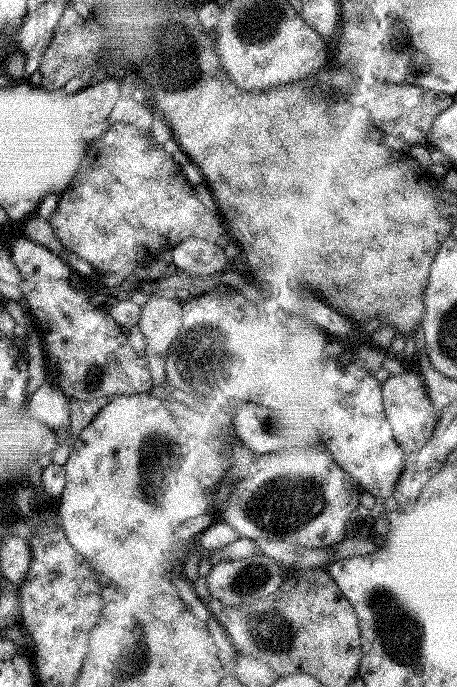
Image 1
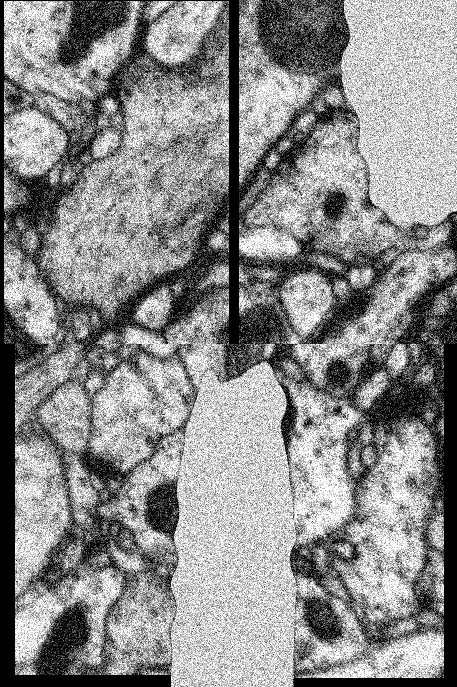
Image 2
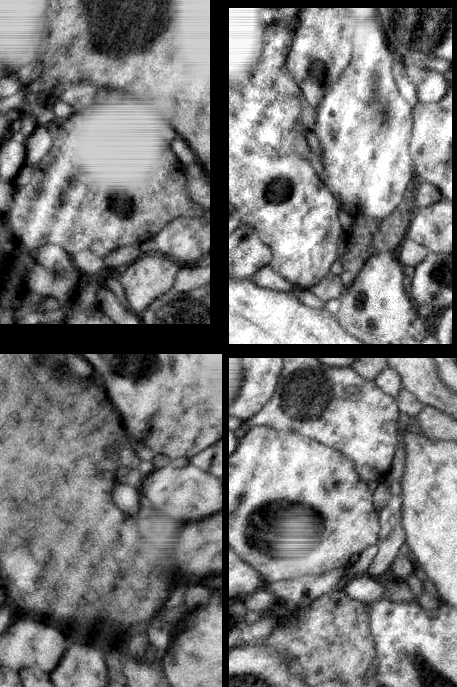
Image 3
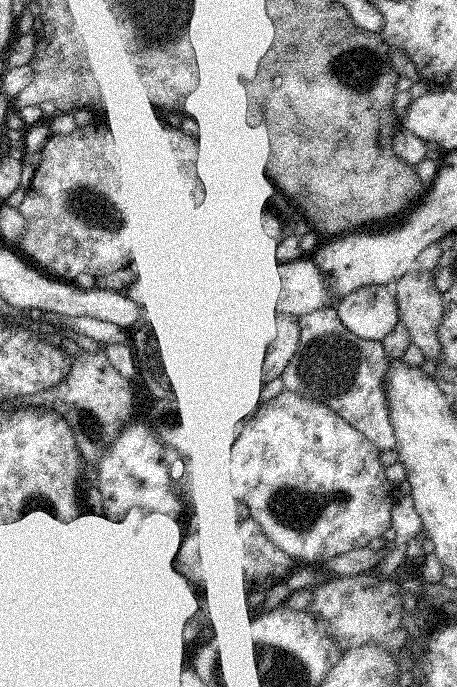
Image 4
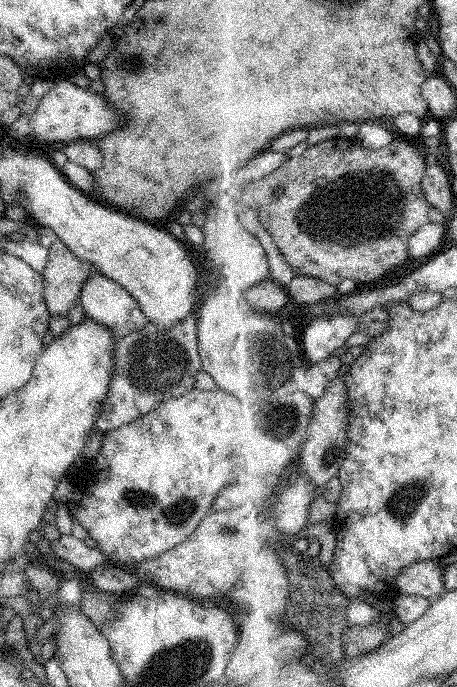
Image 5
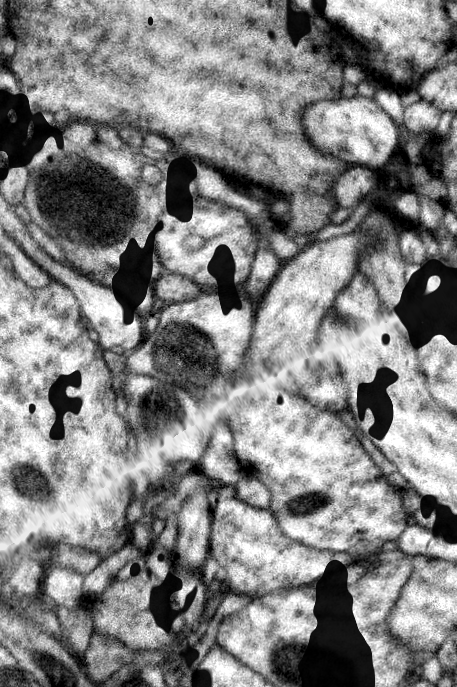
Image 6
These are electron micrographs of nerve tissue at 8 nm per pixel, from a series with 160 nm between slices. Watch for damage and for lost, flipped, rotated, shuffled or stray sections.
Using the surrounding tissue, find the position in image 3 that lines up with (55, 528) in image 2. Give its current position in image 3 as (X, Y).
(428, 550)

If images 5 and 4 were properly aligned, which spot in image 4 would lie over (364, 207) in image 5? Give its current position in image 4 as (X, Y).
(74, 199)

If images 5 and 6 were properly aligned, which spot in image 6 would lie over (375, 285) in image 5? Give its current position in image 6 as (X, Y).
(74, 279)

